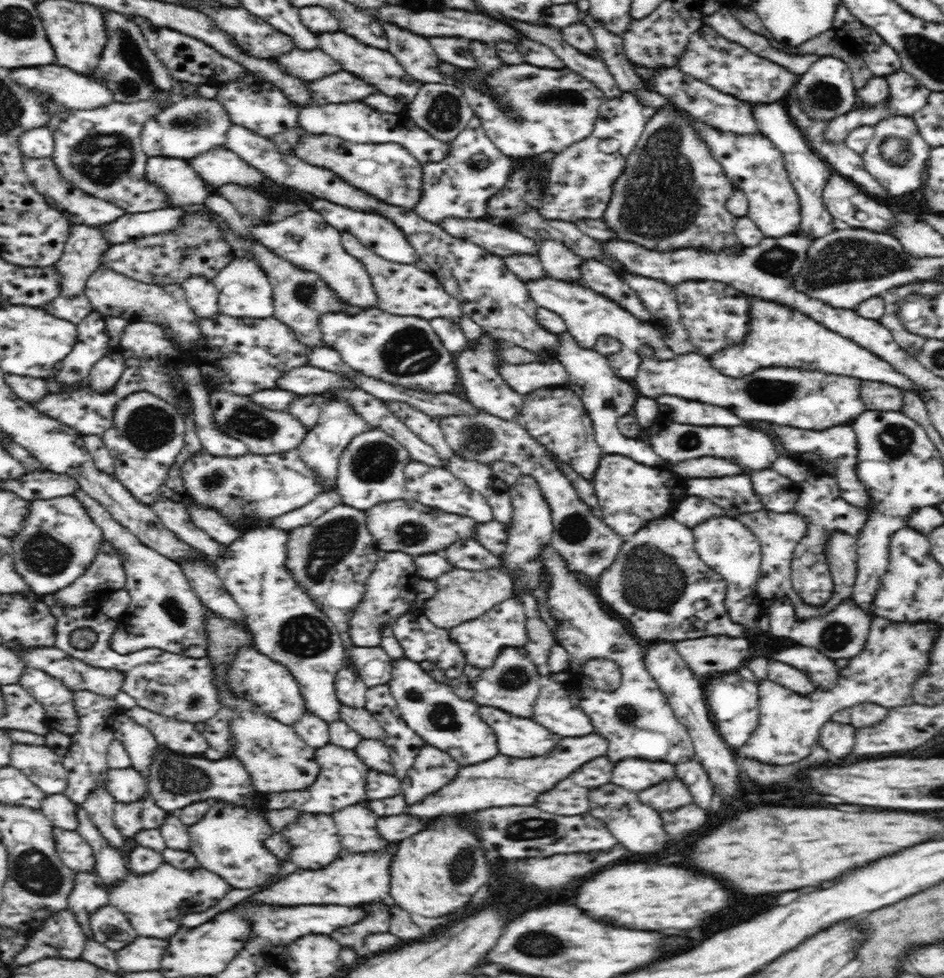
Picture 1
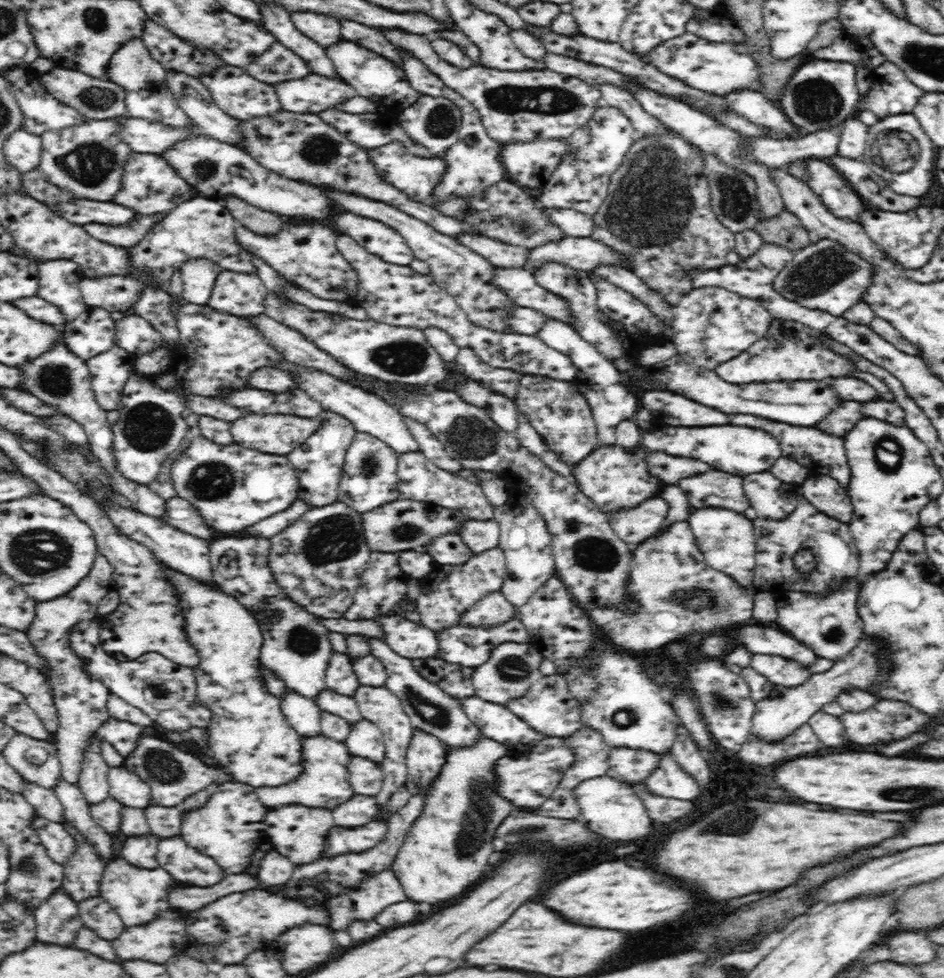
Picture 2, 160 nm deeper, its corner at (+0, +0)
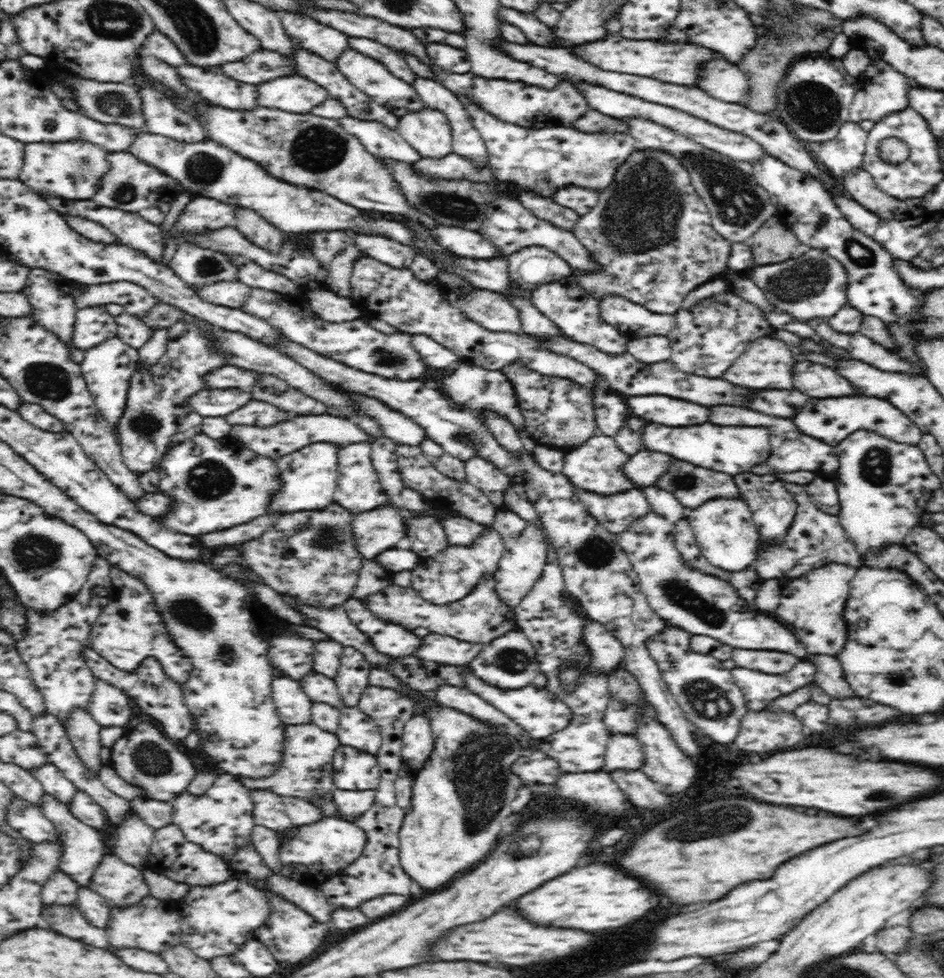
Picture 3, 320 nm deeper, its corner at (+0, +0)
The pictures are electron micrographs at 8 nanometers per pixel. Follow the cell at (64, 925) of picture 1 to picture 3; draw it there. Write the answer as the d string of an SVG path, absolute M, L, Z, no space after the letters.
M54 871L48 877L42 888L42 904L52 905L76 905L77 890L80 885L62 871Z

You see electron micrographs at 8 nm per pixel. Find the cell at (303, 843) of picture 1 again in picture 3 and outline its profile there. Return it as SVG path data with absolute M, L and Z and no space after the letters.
M254 790L254 820L266 828L294 828L302 824L312 824L322 818L320 808L300 798L278 796L270 790Z

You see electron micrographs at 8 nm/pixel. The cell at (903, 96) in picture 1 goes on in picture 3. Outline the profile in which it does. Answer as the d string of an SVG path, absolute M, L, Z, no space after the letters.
M872 58L870 66L866 68L866 72L862 72L856 78L858 87L850 106L851 122L859 124L864 120L872 120L876 123L886 116L892 115L892 112L900 112L904 108L909 108L909 98L907 96L910 87L914 86L914 82L910 82L904 74L896 72L892 66L888 66L881 59Z

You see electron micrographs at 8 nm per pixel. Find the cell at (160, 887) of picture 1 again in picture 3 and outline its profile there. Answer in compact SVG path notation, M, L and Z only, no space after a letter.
M114 853L102 857L101 863L90 879L89 888L103 896L110 907L131 907L151 894L148 885L144 882L142 867L126 864Z

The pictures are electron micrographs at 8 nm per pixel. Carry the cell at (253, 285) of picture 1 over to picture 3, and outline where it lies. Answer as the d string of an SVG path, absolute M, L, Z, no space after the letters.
M222 280L197 288L198 296L210 304L240 309L253 287L239 280Z

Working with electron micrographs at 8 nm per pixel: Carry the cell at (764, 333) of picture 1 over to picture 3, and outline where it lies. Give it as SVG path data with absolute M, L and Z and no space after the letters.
M768 336L754 340L748 348L738 357L736 364L732 364L724 380L738 384L738 386L748 386L748 388L774 388L774 390L790 390L792 388L792 366L794 366L794 356L788 349L788 343L777 338Z

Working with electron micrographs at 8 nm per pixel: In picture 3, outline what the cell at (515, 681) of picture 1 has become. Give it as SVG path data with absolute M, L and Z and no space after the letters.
M520 628L512 629L484 645L478 656L468 665L474 676L504 691L518 690L534 684L535 678L541 672L536 649Z

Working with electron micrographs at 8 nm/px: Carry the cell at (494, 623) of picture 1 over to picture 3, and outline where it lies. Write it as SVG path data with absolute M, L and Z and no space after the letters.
M429 633L421 638L420 646L413 656L424 661L462 666L474 660L483 646L484 644L466 642L448 635Z

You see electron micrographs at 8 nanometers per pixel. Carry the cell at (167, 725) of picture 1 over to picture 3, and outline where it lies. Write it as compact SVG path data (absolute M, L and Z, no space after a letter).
M95 678L87 711L101 727L122 727L132 718L130 701L130 697L116 686Z

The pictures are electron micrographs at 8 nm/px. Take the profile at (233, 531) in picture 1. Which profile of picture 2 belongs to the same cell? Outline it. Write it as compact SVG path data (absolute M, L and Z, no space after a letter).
M180 496L169 498L166 503L166 512L163 514L164 522L176 526L182 532L190 532L192 536L198 538L212 538L216 536L214 530L210 530L204 522L202 516L198 516L198 512L192 508L192 505Z

